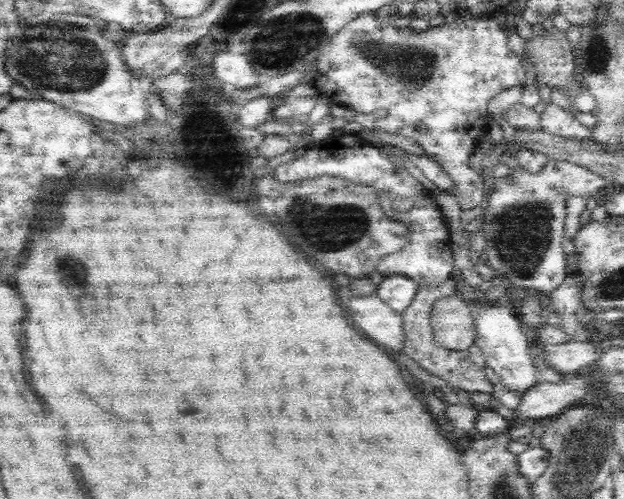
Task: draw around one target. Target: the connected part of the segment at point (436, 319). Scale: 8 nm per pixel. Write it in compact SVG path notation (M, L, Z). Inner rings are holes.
M457 292L439 297L429 311L432 337L437 346L449 351L468 351L476 338L474 308L471 307Z

